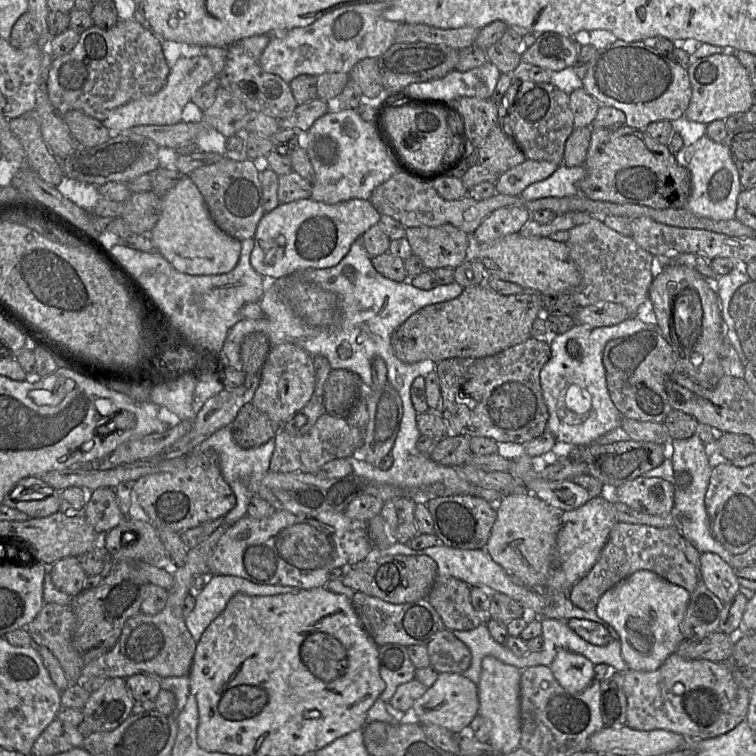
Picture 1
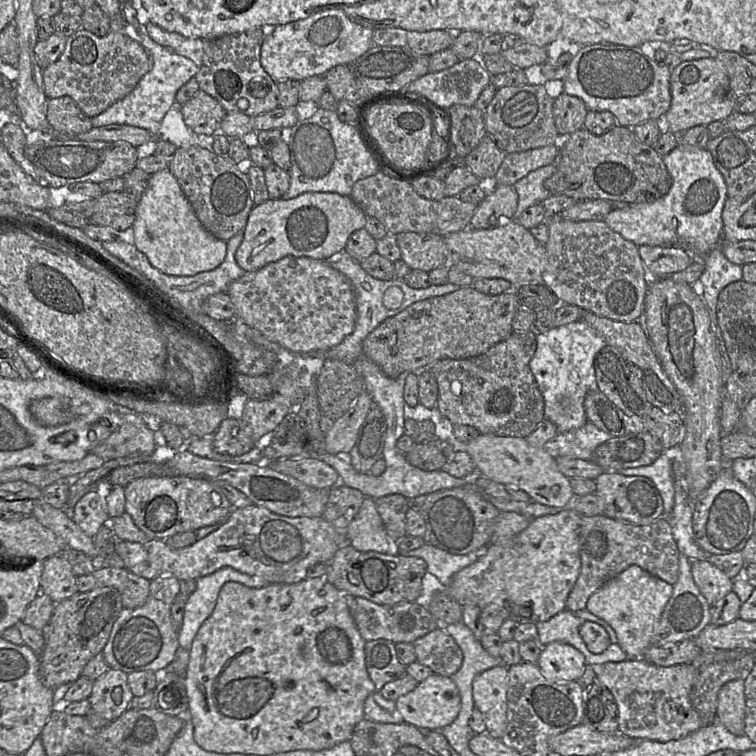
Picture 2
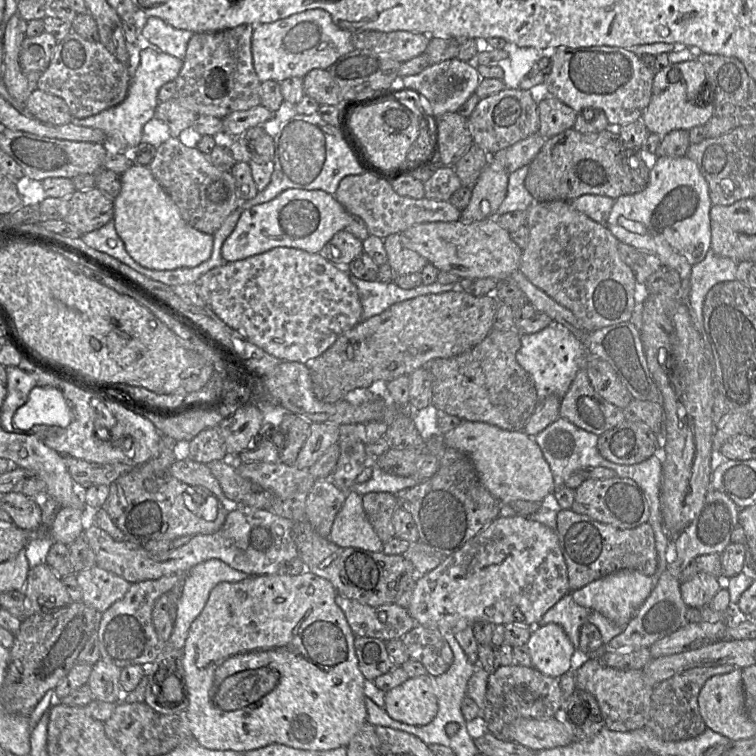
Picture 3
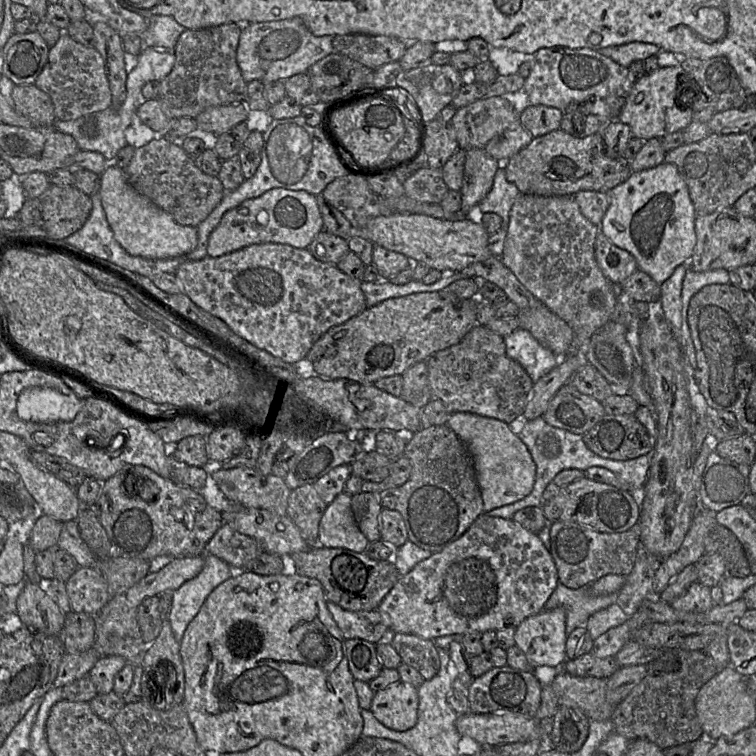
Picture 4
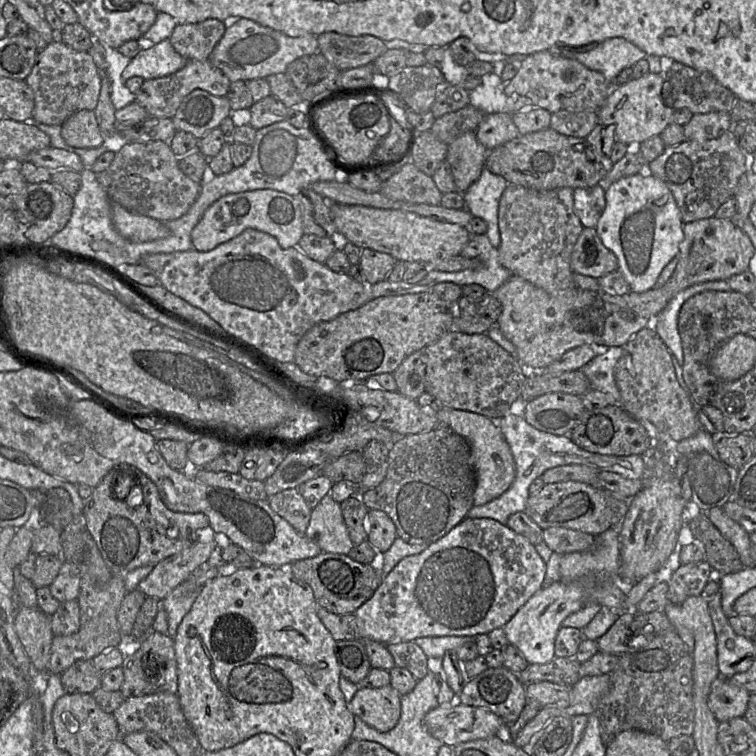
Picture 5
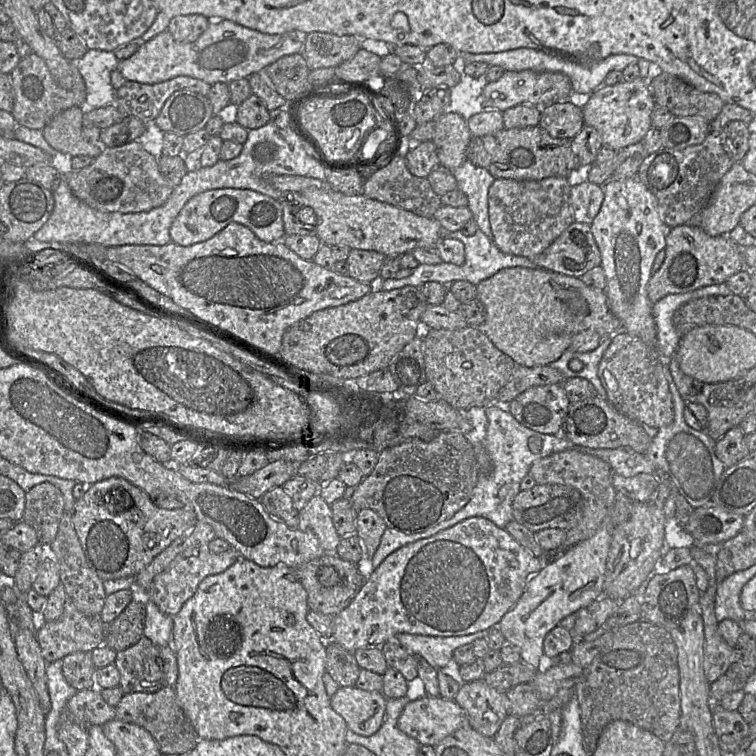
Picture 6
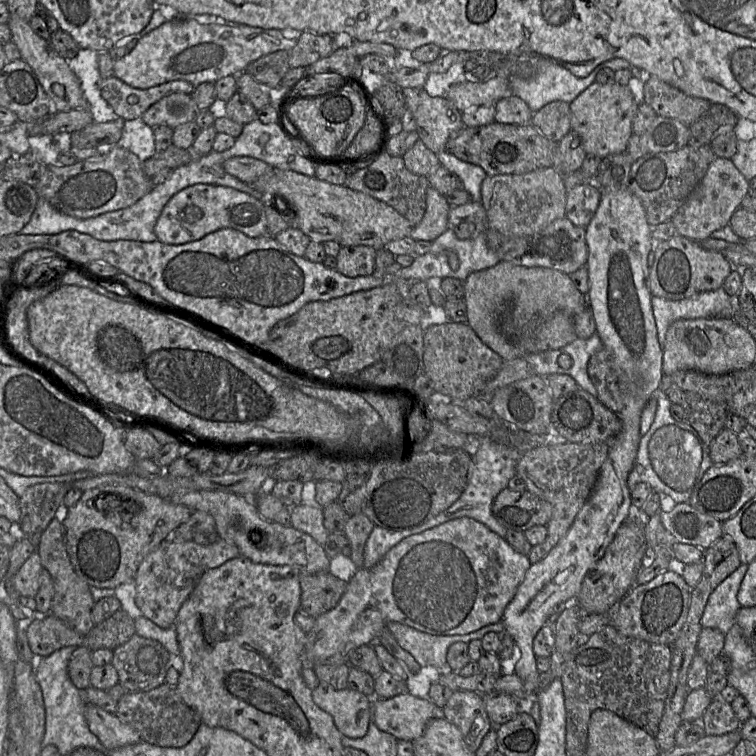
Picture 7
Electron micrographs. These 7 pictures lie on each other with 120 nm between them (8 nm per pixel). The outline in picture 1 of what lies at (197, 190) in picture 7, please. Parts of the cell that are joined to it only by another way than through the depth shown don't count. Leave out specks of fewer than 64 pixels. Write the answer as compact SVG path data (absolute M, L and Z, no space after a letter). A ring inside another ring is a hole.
M358 198L336 204L312 199L280 203L272 211L265 212L257 225L251 266L267 281L308 268L333 267L344 258L357 238L379 222L380 217L368 200Z

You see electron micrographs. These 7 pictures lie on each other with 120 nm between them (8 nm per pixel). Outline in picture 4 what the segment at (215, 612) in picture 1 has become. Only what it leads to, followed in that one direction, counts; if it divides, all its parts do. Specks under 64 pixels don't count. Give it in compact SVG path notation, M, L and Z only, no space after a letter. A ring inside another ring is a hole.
M204 553L204 560L202 571L182 584L173 594L168 620L173 635L179 643L187 626L198 614L208 595L219 584L232 577L229 564L222 559Z

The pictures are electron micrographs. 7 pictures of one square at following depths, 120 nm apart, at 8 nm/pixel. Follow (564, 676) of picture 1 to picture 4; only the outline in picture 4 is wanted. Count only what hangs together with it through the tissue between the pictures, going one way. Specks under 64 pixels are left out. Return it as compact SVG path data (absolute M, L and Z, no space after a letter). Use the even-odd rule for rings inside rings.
M563 607L543 610L522 621L515 631L515 644L527 656L534 667L561 667L566 658L566 611Z

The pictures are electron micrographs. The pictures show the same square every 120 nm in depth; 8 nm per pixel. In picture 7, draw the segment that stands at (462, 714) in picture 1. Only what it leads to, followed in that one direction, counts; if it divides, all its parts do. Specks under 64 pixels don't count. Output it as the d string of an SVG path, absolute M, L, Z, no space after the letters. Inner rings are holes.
M320 681L312 690L314 703L330 714L335 726L345 737L362 738L372 721L372 698L355 690L337 690Z

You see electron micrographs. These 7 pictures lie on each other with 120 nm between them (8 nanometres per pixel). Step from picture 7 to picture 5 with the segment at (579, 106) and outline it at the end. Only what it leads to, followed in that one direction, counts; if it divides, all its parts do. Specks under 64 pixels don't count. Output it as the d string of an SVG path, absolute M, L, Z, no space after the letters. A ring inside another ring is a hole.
M648 72L640 78L614 86L605 103L597 110L599 124L614 125L616 142L625 143L630 147L660 135L673 123L674 113L674 109L663 102L663 84L662 73Z

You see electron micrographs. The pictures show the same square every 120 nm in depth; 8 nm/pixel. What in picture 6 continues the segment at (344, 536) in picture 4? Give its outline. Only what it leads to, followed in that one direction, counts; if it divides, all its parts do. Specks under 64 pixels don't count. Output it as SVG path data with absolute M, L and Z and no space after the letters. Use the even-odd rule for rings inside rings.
M318 494L299 511L298 529L313 533L325 553L335 553L341 540L333 525L331 505Z

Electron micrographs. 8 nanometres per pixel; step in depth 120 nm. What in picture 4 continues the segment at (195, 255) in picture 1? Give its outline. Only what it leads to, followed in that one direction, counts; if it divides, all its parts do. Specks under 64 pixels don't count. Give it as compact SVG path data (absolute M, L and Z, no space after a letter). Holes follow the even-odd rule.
M109 165L102 172L99 195L114 238L128 254L146 259L170 259L197 247L196 227L178 224L169 213L136 191L119 166Z

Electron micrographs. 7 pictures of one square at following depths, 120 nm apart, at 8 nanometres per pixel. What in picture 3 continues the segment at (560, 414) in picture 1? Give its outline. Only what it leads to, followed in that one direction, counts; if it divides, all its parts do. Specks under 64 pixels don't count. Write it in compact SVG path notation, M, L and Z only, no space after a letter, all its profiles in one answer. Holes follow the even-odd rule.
M553 323L538 332L521 334L521 347L516 360L532 378L539 402L550 395L562 399L578 370L586 368L586 356L583 343L566 327Z

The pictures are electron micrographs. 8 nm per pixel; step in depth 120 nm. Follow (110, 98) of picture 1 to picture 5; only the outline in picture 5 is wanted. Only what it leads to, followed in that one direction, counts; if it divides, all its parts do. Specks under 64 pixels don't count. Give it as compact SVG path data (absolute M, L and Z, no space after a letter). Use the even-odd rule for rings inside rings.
M56 38L39 51L35 65L24 80L34 94L33 121L46 125L62 123L80 110L97 106L101 72L90 52L79 52Z

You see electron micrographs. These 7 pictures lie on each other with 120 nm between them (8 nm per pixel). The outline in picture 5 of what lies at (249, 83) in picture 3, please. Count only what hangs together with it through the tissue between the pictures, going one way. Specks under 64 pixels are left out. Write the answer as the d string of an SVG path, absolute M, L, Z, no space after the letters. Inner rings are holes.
M213 18L199 23L177 24L175 26L169 38L170 43L176 52L186 59L187 63L173 74L145 80L142 83L135 93L135 102L147 111L149 117L172 119L184 97L196 89L204 90L213 96L227 95L231 81L210 61L211 53L223 37L226 27L227 23Z

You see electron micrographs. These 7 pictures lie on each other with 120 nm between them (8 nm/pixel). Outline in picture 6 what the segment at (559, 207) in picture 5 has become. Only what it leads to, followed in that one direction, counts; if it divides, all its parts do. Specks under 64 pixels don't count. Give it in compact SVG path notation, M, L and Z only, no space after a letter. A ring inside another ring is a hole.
M578 176L548 177L534 181L495 179L488 191L488 212L494 243L506 254L532 261L574 223L570 190Z

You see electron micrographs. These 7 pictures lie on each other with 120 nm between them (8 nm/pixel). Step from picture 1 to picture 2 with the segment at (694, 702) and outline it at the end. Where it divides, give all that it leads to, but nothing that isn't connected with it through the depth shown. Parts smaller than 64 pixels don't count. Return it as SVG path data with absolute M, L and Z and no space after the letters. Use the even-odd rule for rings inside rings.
M626 659L622 662L607 662L593 666L596 681L613 694L618 707L618 732L637 740L667 742L686 737L703 727L699 714L690 701L690 692L695 684L700 668L693 664L658 666L642 659Z

